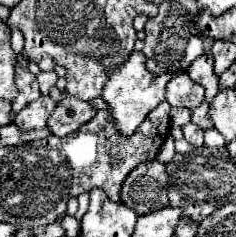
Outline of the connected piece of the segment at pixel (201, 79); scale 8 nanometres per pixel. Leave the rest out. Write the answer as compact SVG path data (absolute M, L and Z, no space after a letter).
M202 54L196 58L196 62L192 62L188 68L188 76L206 88L206 102L210 104L218 94L218 76L212 70L212 54Z

